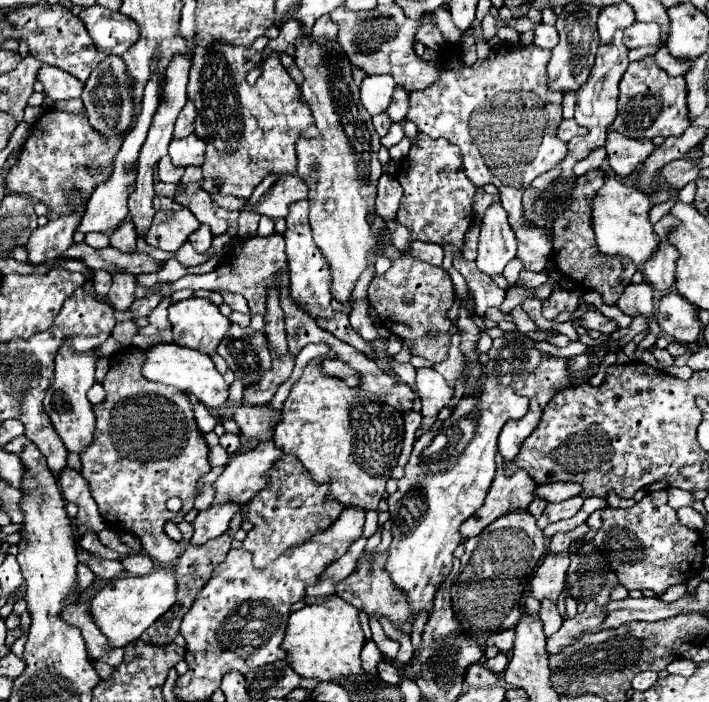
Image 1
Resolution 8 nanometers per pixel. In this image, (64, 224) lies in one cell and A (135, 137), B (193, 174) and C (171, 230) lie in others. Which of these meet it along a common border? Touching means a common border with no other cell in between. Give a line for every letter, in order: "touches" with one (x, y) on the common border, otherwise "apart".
A: touches (81, 219)
B: apart
C: apart

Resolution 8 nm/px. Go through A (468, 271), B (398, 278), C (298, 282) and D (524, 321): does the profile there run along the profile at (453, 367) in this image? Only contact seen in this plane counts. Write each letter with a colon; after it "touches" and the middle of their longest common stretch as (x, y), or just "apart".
A: apart
B: touches (447, 352)
C: apart
D: apart

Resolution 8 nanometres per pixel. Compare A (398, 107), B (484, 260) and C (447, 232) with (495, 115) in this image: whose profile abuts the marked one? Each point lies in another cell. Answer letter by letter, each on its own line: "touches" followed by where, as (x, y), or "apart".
A: touches (409, 106)
B: touches (510, 227)
C: touches (459, 152)

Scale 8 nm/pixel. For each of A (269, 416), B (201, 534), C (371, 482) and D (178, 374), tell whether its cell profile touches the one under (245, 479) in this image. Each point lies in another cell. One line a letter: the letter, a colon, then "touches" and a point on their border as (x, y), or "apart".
A: touches (264, 437)
B: touches (228, 500)
C: touches (277, 445)
D: apart

